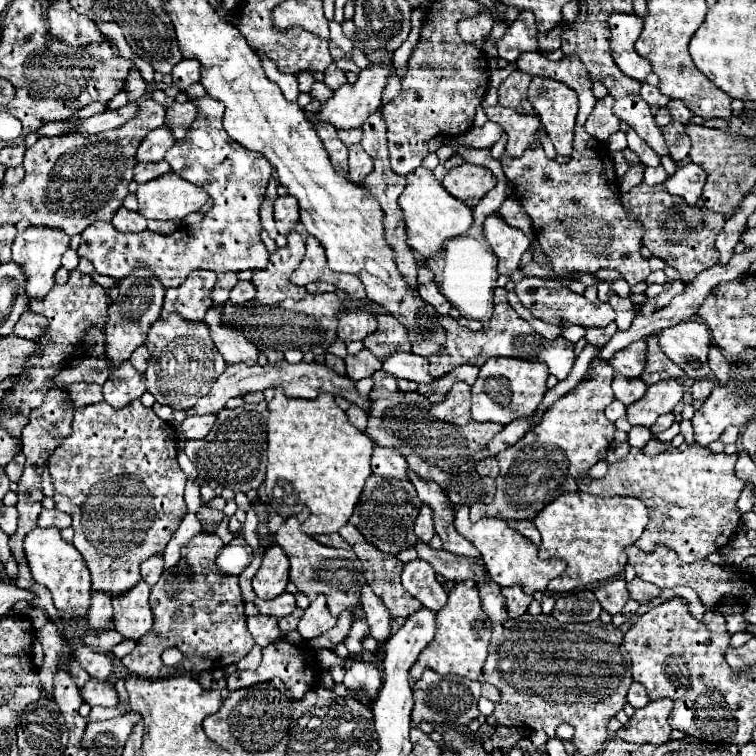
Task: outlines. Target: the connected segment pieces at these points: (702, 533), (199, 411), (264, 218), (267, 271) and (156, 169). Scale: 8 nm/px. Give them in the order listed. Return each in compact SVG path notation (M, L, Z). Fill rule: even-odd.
M687 443L681 447L669 447L665 453L655 457L647 457L641 449L631 449L627 457L609 465L609 471L603 479L589 479L587 475L581 475L579 491L591 493L595 497L611 497L613 493L631 493L633 497L639 497L649 509L649 523L635 545L643 547L643 551L651 551L657 543L665 543L677 551L679 559L685 563L695 563L725 547L739 529L741 511L737 509L737 499L745 483L735 475L735 461L737 455L711 453L707 447Z
M281 361L277 365L252 365L249 366L245 363L237 363L233 365L227 365L225 371L217 377L217 381L213 383L211 391L201 397L197 401L197 405L187 411L187 415L209 415L209 413L217 413L219 409L225 407L225 403L231 399L231 397L237 397L237 395L246 395L251 391L265 391L265 389L283 389L287 397L305 397L305 399L313 399L317 397L319 393L327 391L327 393L333 393L333 395L341 395L345 397L347 401L351 403L357 403L359 407L363 407L365 411L369 411L369 397L361 397L357 391L355 391L355 385L349 377L341 377L337 375L333 369L325 367L325 365L317 365L317 363L297 363L297 365L291 365L287 361Z
M265 199L261 205L261 223L267 229L267 233L271 235L271 239L277 237L277 229L275 229L275 219L273 219L273 199Z
M291 231L287 235L287 245L269 257L269 265L253 271L253 283L257 287L253 301L259 305L273 305L283 299L303 299L307 293L305 287L297 287L289 281L289 275L297 269L303 255L305 241L297 231Z
M161 161L161 163L137 163L135 165L135 181L139 185L155 179L155 177L161 177L165 173L171 171L171 165L167 161Z

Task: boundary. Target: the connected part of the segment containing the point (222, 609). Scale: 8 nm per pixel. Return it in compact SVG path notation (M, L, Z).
M197 533L183 549L181 553L185 559L189 559L189 565L193 567L193 587L189 583L183 583L183 579L167 579L167 573L175 575L175 569L165 571L163 579L157 581L155 587L151 587L151 609L155 615L155 625L145 639L137 641L137 647L133 653L121 659L121 663L135 675L147 677L147 679L165 679L173 673L171 667L163 665L161 653L167 647L179 647L185 655L183 663L175 669L191 675L199 675L201 671L213 671L227 667L231 663L237 663L243 655L247 655L255 639L247 629L247 617L243 611L243 597L239 591L239 579L233 575L225 575L217 569L215 557L217 551L221 551L223 541L217 535L209 533Z

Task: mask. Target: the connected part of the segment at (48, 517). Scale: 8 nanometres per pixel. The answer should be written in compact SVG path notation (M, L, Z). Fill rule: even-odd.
M53 507L53 509L43 509L37 523L39 523L41 527L51 527L51 525L55 525L55 527L59 527L59 529L65 529L65 527L71 525L71 517L69 517L67 513L63 513L63 511L59 511L59 509Z

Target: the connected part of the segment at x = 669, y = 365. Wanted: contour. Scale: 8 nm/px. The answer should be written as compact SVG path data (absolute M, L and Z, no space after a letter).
M651 337L647 341L647 365L645 365L645 371L647 373L659 373L659 371L665 371L669 373L669 377L673 379L681 379L685 373L679 365L675 365L665 353L659 351L659 345L655 343L655 337Z

